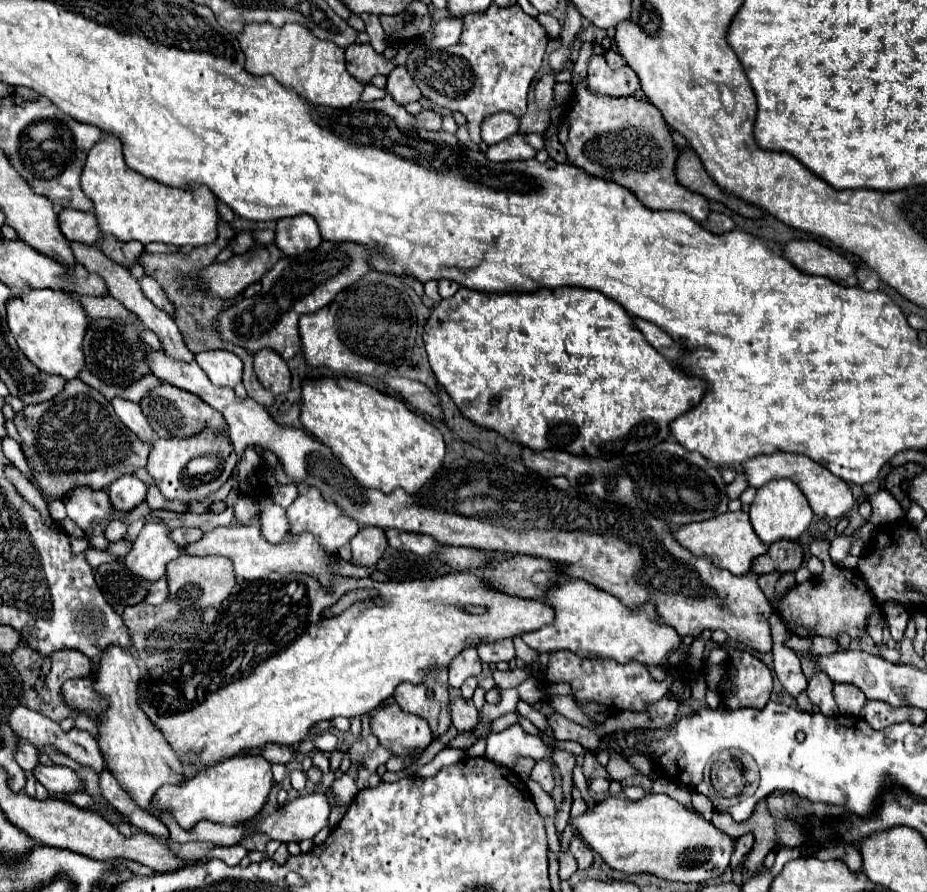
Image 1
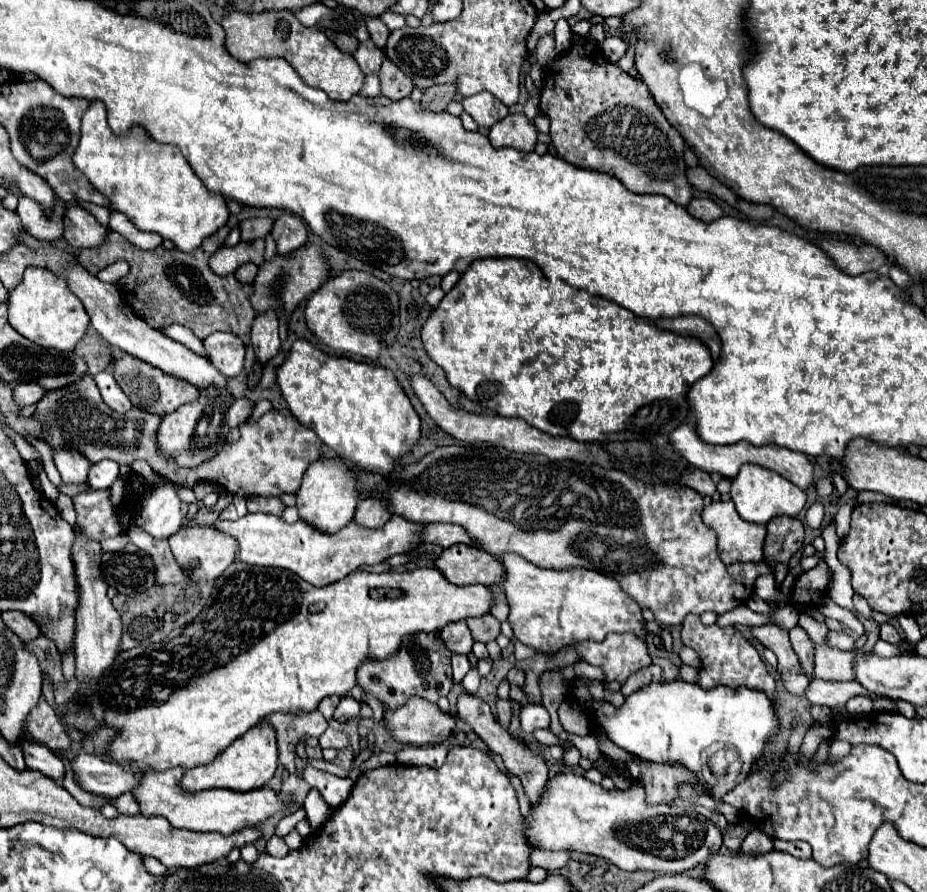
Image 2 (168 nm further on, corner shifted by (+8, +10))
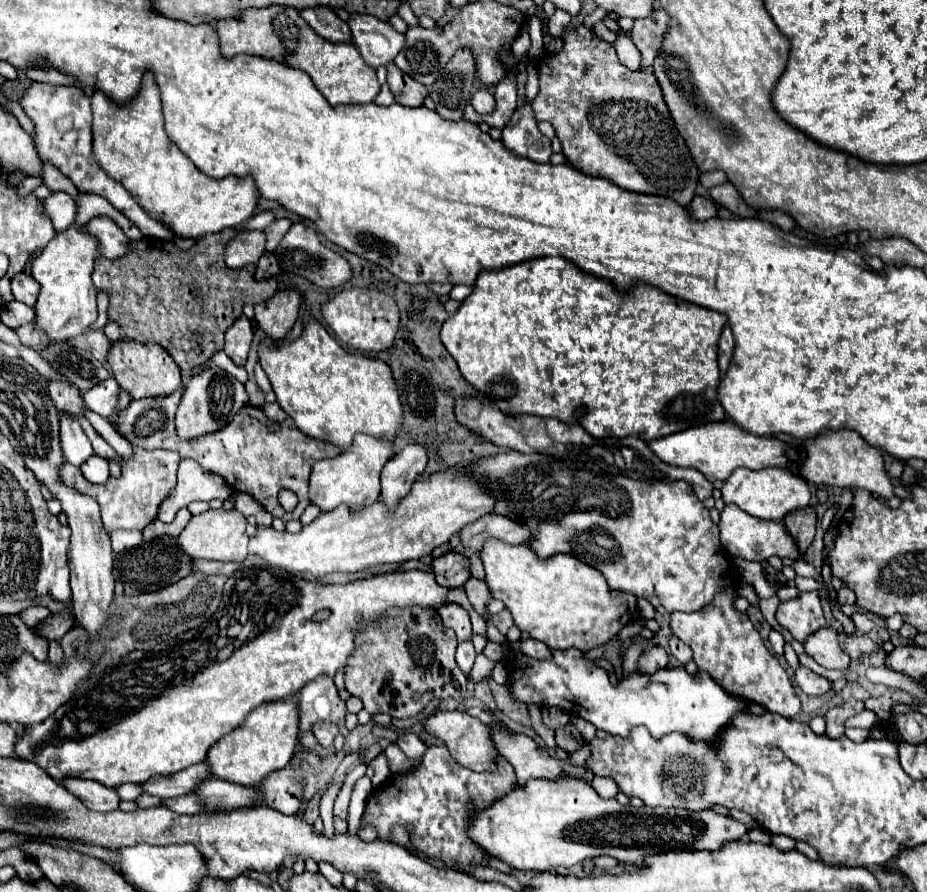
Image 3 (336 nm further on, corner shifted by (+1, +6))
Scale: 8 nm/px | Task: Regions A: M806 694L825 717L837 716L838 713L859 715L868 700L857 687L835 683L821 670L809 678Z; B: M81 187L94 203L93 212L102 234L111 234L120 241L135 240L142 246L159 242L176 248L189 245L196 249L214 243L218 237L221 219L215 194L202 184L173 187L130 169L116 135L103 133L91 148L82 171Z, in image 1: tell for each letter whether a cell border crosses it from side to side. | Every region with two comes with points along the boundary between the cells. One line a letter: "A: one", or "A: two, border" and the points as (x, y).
A: two, border (834, 682), (832, 684), (832, 697), (839, 712)
B: one

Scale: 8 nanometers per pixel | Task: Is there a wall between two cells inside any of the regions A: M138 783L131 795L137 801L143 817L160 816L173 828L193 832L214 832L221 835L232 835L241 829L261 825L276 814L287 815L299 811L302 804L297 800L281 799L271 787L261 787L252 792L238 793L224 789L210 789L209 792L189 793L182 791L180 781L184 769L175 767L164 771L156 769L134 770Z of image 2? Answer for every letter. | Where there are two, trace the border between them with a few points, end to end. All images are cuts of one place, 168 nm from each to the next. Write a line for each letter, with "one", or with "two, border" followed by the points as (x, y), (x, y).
A: one

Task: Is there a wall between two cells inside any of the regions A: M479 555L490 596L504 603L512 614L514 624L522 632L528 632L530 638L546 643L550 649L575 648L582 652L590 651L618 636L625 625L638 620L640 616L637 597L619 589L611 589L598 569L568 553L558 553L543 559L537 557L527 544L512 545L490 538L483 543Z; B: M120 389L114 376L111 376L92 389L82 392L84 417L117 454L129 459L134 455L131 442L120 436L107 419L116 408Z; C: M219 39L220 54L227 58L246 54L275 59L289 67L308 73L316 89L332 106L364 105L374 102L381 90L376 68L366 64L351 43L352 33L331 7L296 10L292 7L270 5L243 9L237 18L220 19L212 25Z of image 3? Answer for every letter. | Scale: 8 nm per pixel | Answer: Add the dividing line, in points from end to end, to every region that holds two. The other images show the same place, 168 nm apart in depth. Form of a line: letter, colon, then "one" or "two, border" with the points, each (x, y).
A: one
B: two, border (85, 404), (92, 411), (107, 417)
C: two, border (299, 10), (299, 15), (321, 36), (332, 42), (350, 43)

